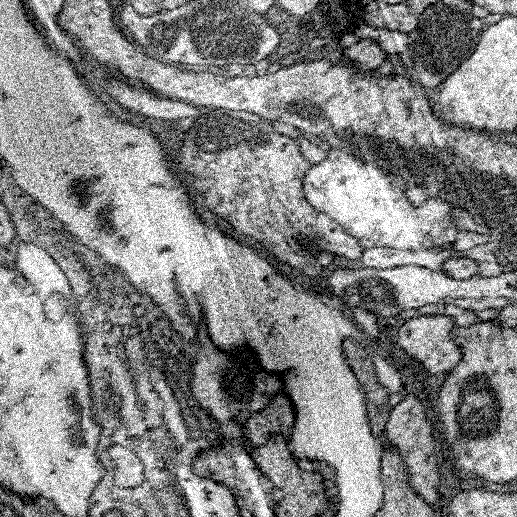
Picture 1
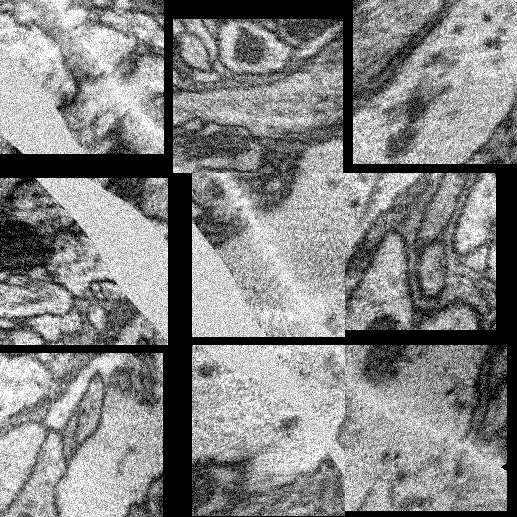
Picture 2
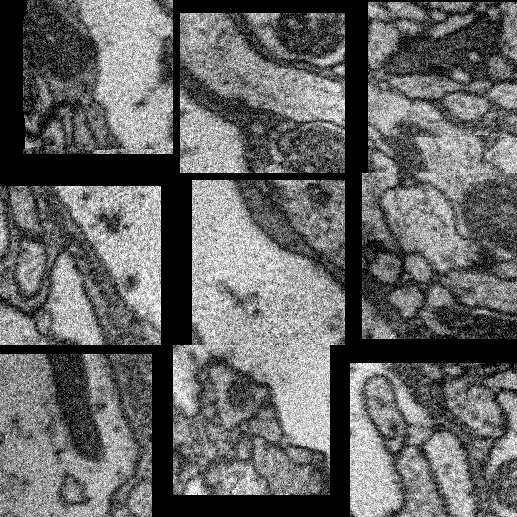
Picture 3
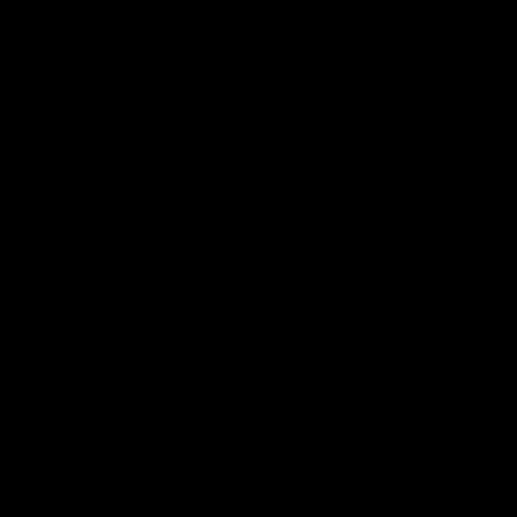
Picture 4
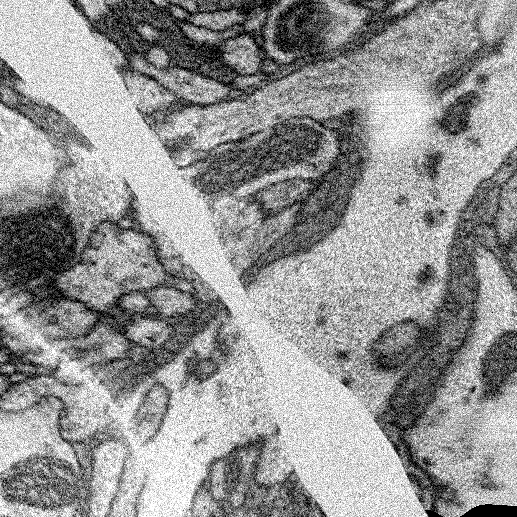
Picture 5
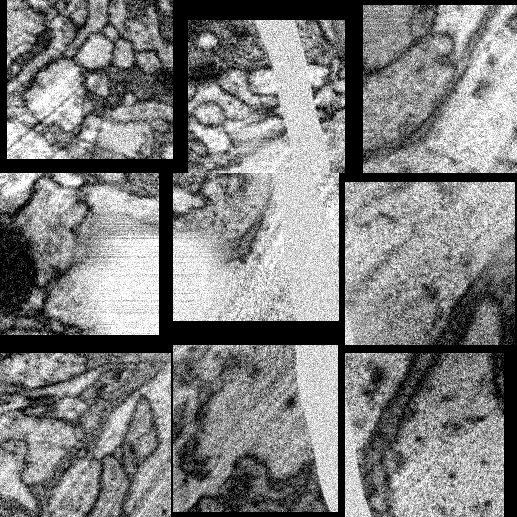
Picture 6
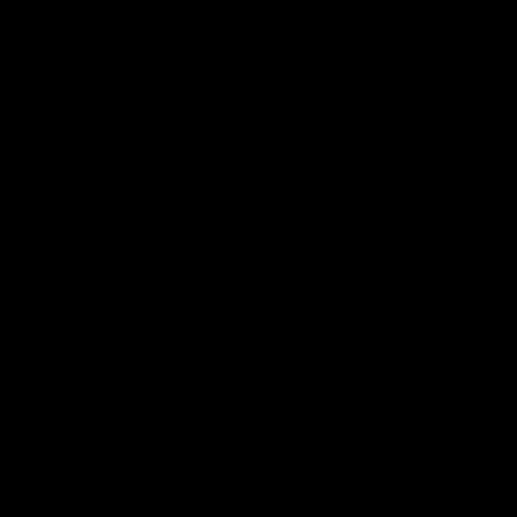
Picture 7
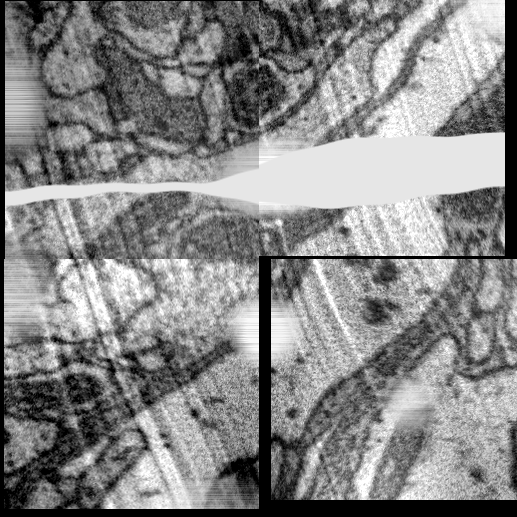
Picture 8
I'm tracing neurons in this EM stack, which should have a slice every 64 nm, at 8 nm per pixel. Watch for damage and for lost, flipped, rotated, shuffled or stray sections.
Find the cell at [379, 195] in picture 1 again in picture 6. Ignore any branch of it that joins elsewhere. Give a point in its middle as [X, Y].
[79, 300]

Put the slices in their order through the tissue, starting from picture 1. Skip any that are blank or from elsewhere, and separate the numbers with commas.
1, 8, 3, 5, 2, 6

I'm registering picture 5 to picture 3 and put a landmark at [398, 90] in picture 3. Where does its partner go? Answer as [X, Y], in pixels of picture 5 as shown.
[221, 98]

